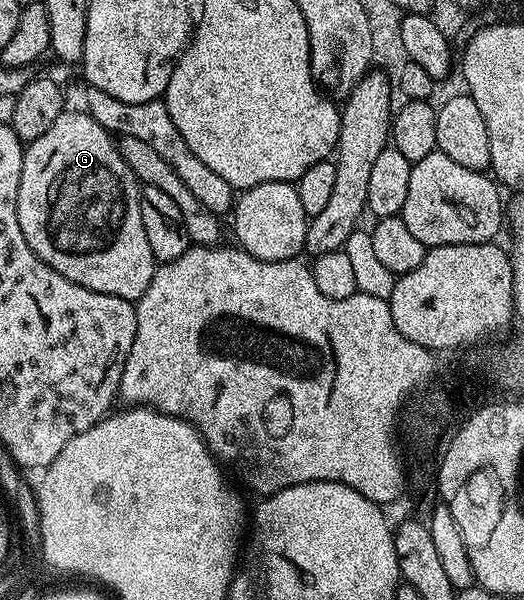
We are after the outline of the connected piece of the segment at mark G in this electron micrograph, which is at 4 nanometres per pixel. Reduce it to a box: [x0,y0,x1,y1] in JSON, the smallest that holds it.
[17,109,157,301]

